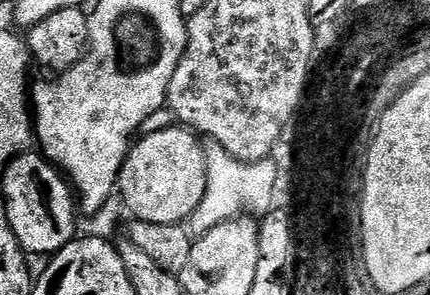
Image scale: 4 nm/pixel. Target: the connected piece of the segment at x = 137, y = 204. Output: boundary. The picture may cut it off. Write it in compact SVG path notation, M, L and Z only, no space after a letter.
M188 128L157 130L134 145L119 179L119 198L138 222L184 223L199 208L207 188L207 164L202 139Z

